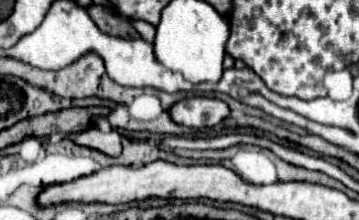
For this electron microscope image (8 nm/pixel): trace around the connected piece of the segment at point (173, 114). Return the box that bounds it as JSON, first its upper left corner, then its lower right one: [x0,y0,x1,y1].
[170,96,230,128]

